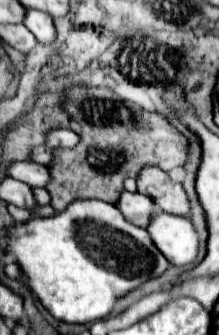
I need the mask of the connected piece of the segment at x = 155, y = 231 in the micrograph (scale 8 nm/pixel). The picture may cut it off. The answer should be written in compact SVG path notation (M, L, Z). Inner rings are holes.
M159 212L149 220L147 232L171 264L185 266L195 260L199 240L189 218Z

